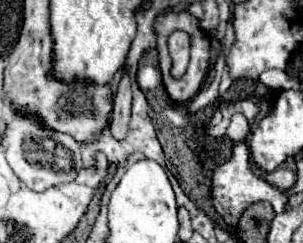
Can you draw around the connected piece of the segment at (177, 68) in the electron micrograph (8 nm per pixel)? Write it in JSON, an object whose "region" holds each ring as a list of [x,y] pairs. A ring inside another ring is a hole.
{"region":[[[173,31],[169,37],[169,55],[173,59],[171,75],[177,79],[187,71],[189,65],[189,35],[185,31]]]}

